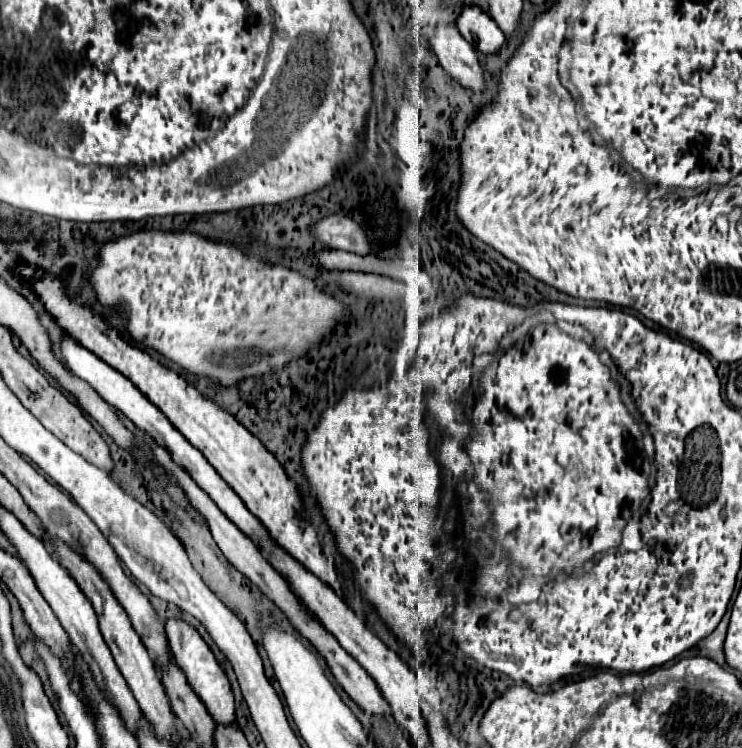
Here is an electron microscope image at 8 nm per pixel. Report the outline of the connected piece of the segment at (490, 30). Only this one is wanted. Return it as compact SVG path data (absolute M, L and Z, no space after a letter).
M464 5L456 19L456 27L462 37L482 53L494 53L506 41L500 27L478 5Z

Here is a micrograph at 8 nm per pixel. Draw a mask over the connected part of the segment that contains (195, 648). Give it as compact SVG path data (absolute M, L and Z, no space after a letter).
M166 619L164 629L166 629L166 637L168 637L168 643L176 657L178 667L184 671L194 693L204 701L212 719L216 723L232 723L236 717L234 717L234 695L232 695L228 677L224 675L222 667L218 665L214 653L210 651L210 647L202 639L202 635L184 619Z

